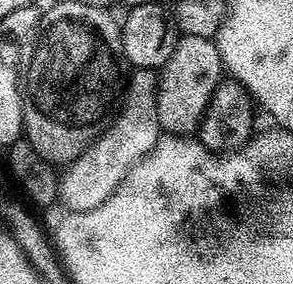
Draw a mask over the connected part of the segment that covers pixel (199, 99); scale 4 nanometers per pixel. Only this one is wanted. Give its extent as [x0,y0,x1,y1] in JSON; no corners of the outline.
[156,34,224,134]

